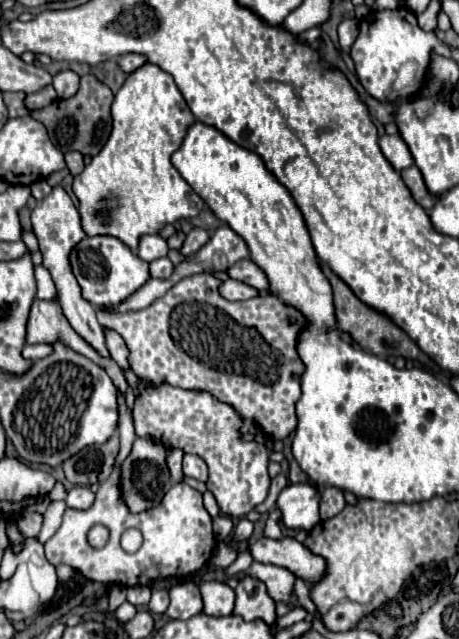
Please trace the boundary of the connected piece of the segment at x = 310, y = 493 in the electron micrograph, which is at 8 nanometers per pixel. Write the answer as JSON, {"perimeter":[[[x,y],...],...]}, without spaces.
{"perimeter":[[[288,484],[276,500],[282,524],[290,530],[306,530],[306,532],[320,522],[318,504],[320,492],[316,492],[316,488],[308,484]]]}

